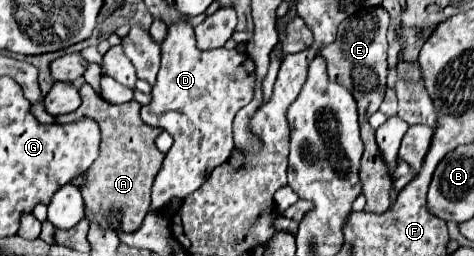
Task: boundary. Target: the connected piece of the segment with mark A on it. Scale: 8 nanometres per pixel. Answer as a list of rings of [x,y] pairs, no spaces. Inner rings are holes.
[[[84,84],[80,88],[80,96],[82,96],[80,108],[56,117],[56,122],[66,124],[80,120],[84,116],[92,116],[102,130],[100,156],[84,172],[84,184],[80,186],[80,194],[84,198],[84,214],[90,222],[96,222],[100,228],[112,230],[110,216],[114,210],[120,210],[122,212],[120,230],[136,232],[150,210],[150,190],[154,174],[158,172],[158,166],[162,166],[164,154],[156,148],[154,142],[162,130],[142,122],[140,104],[136,100],[124,104],[110,104],[90,84]]]

